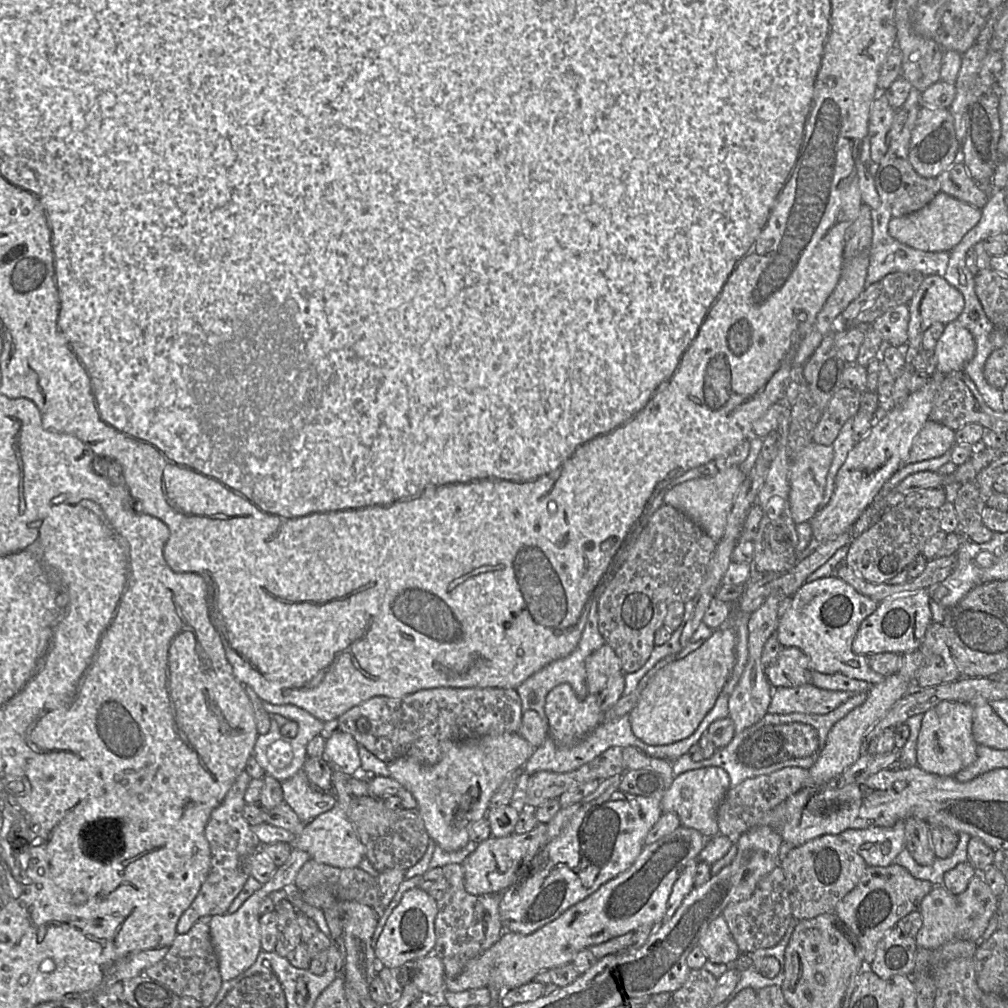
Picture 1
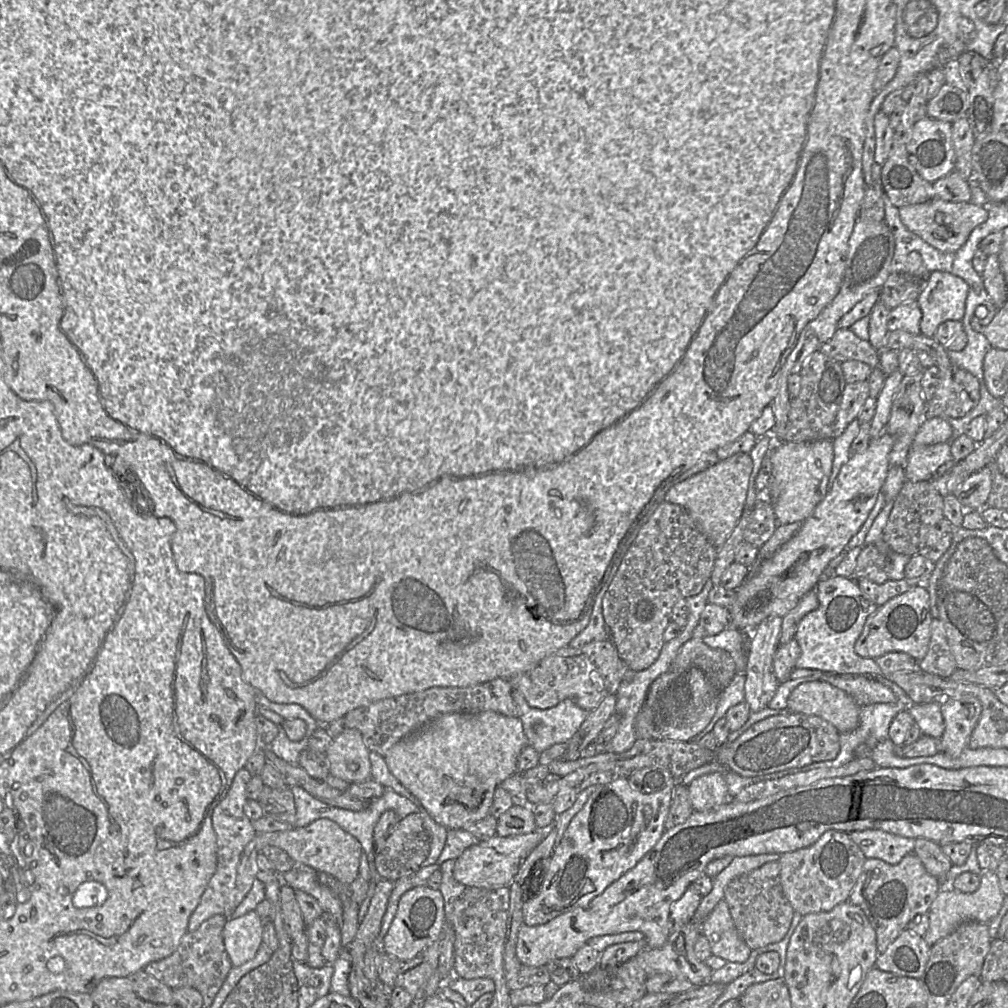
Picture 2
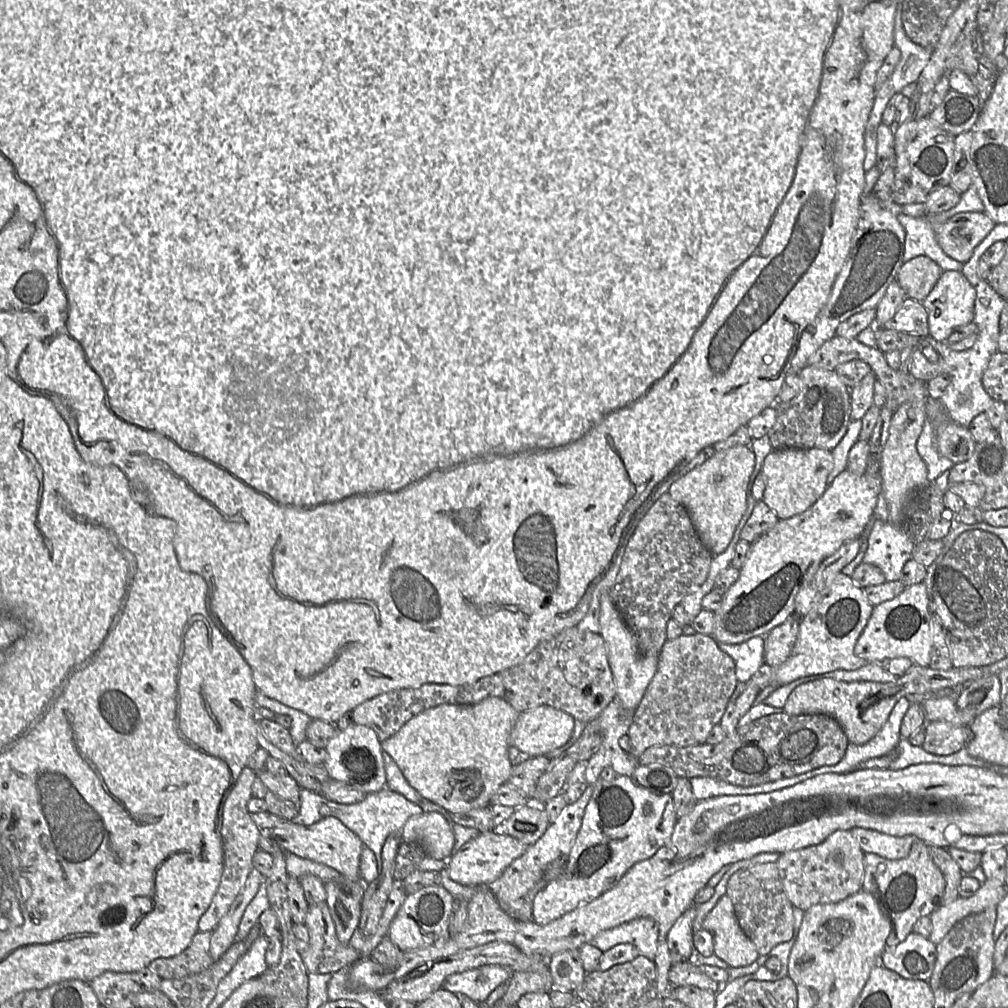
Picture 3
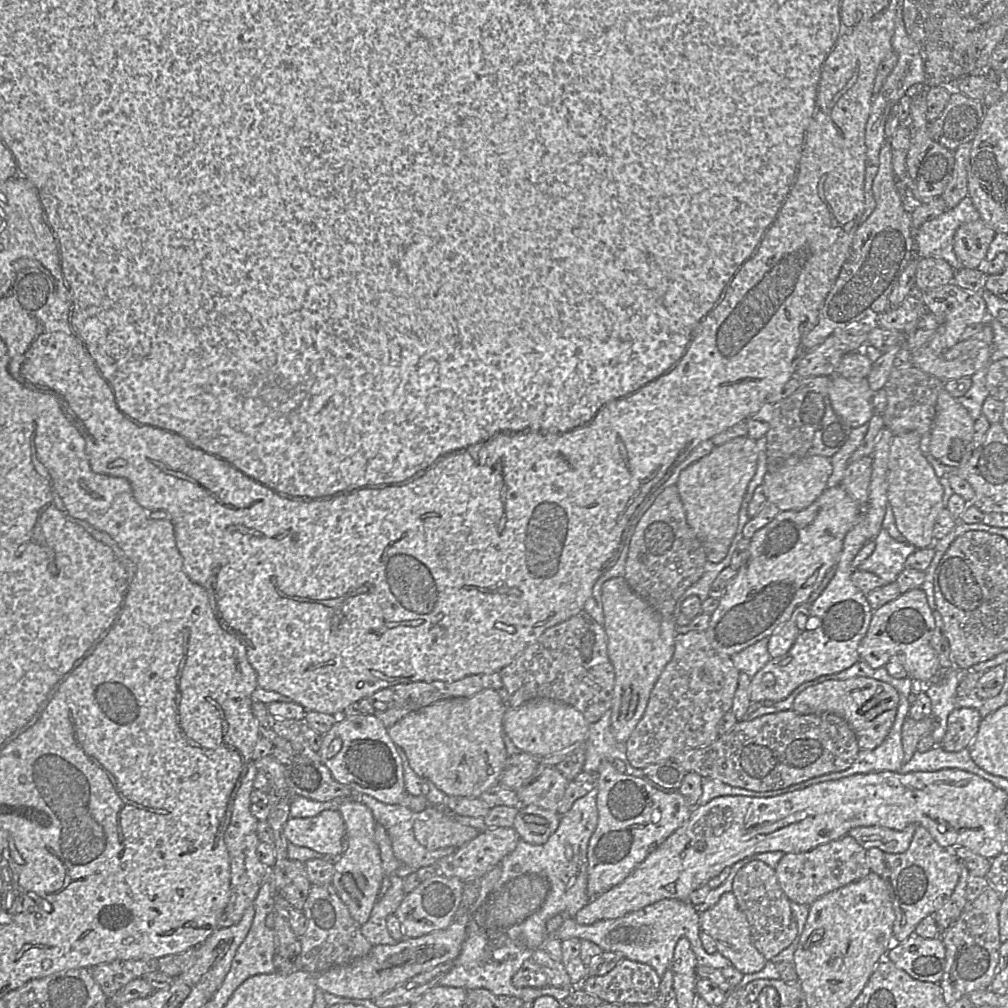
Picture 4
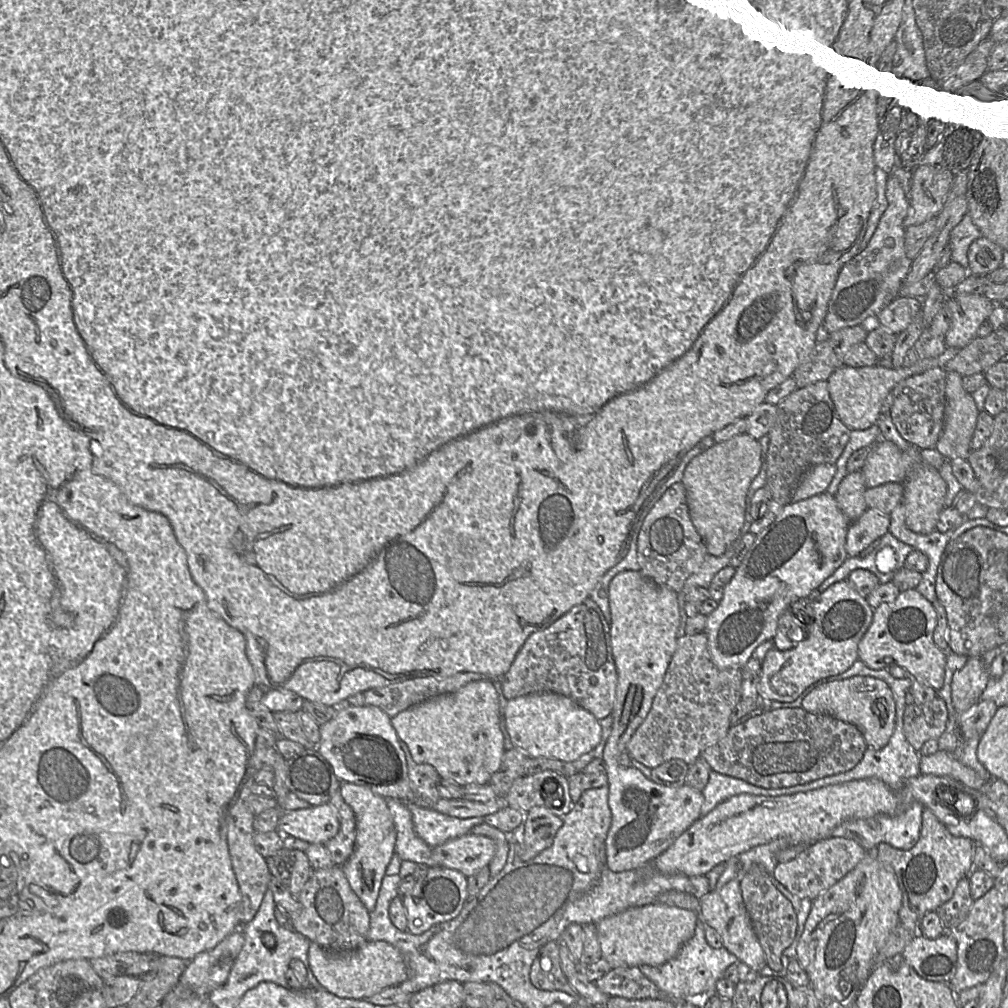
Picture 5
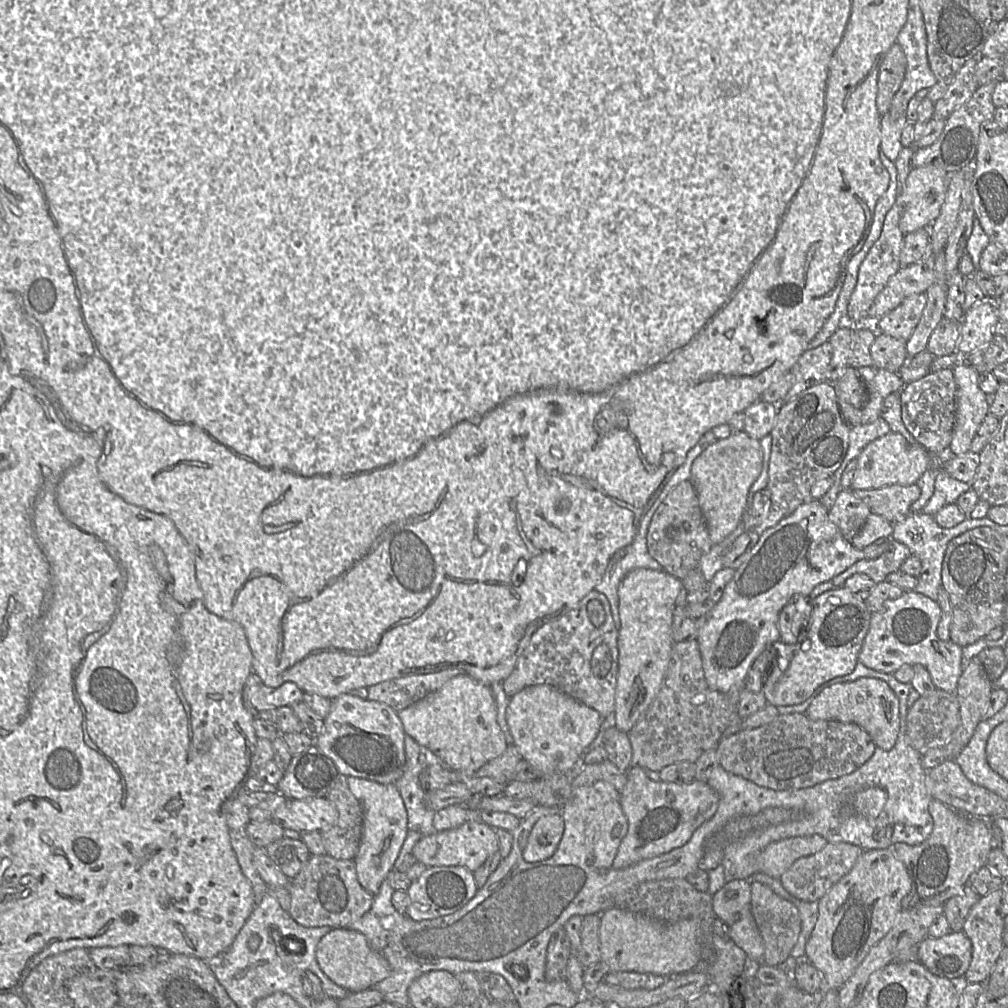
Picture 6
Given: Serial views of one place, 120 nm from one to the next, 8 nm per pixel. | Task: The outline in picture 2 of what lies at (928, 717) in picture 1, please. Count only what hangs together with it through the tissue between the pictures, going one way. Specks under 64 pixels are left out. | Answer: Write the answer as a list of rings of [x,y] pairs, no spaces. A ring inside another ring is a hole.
[[[975,697],[948,699],[941,704],[945,729],[940,737],[943,753],[958,757],[968,747],[971,734],[982,712]]]

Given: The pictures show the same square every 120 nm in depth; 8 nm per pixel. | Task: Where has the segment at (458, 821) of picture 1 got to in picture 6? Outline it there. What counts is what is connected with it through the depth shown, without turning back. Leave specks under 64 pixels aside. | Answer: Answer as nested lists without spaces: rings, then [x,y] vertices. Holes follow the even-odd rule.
[[[461,673],[440,689],[397,712],[404,732],[428,748],[453,771],[474,773],[488,761],[500,756],[507,747],[497,722],[495,698],[490,685]]]

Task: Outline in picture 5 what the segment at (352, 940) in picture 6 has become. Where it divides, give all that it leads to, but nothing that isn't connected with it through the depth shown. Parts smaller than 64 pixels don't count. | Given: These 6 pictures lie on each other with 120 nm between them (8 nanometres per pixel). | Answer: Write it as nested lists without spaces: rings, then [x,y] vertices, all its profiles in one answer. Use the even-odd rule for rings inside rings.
[[[366,941],[351,952],[332,952],[316,943],[309,947],[311,970],[328,992],[340,997],[355,1000],[369,998],[385,988],[398,986],[408,977],[408,970],[402,953],[384,941]]]

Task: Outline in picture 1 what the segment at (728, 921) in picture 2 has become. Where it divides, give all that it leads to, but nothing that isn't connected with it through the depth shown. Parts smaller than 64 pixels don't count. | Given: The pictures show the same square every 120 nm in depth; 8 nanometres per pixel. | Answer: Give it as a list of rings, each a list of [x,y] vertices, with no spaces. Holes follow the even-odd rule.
[[[722,914],[709,924],[699,945],[714,963],[733,963],[741,953]]]

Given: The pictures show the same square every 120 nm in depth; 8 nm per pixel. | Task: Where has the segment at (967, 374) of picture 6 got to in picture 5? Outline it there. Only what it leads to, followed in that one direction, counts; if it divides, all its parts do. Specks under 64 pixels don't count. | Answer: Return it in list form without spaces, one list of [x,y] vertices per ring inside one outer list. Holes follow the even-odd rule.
[[[947,372],[944,423],[935,449],[948,461],[968,459],[980,413],[972,395],[964,389],[962,380],[963,376],[958,372]]]

